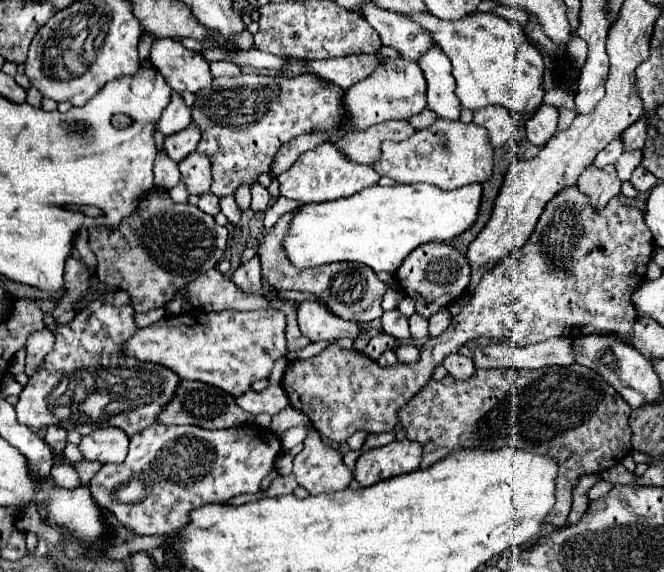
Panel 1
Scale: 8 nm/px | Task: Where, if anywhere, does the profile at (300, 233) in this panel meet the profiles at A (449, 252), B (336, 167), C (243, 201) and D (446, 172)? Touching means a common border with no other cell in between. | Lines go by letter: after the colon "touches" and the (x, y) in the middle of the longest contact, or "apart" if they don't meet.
A: touches (416, 247)
B: touches (338, 197)
C: apart
D: touches (437, 186)

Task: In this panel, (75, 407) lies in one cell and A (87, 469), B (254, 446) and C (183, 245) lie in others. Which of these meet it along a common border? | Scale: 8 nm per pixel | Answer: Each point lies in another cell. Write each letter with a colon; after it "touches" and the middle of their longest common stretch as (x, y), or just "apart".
A: apart
B: touches (143, 429)
C: touches (127, 293)

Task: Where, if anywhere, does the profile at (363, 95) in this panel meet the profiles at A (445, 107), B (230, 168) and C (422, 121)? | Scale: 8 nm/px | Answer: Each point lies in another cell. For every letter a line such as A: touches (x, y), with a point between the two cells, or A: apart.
A: touches (425, 81)
B: touches (345, 109)
C: touches (416, 113)

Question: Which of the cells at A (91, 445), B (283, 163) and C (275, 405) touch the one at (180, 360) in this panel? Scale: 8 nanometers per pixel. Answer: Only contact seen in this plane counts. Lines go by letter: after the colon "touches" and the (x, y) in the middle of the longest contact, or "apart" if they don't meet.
A: apart
B: apart
C: touches (243, 393)

